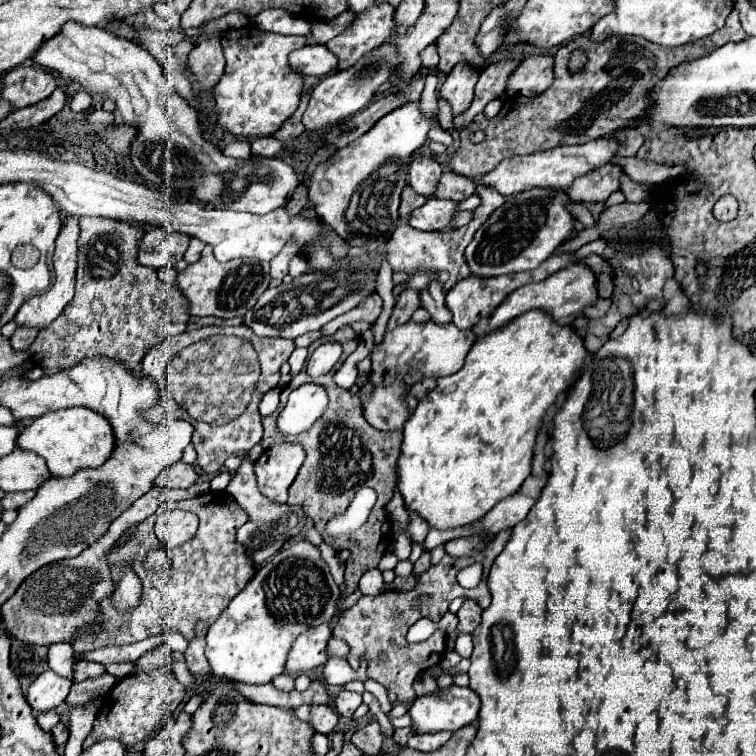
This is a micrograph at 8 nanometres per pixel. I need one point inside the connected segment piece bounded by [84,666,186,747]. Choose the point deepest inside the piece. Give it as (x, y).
(129, 713)

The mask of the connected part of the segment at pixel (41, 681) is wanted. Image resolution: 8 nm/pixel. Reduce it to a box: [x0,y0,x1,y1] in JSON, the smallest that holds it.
[24,669,72,713]

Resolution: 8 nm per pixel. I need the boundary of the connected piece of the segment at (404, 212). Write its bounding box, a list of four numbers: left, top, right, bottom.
[400,185,426,219]

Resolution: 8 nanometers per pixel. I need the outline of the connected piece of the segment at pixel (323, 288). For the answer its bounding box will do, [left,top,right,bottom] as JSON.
[244,263,378,339]

